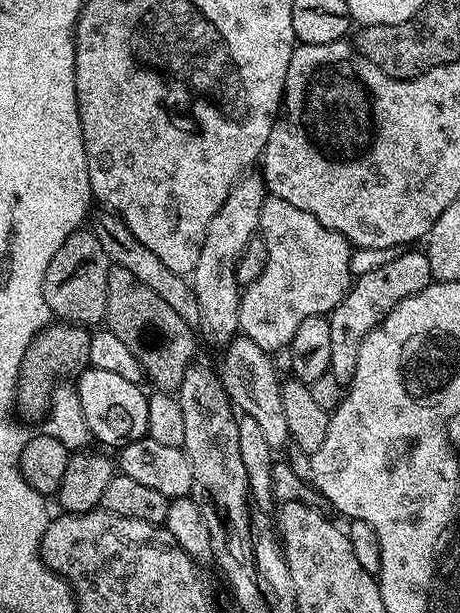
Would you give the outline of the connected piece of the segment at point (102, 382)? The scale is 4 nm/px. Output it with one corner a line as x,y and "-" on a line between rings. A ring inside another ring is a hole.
86,368
77,375
76,385
91,439
98,441
99,438
106,446
121,448
147,437
148,394
141,390
143,387
139,383
124,380
124,376
116,376
112,372

